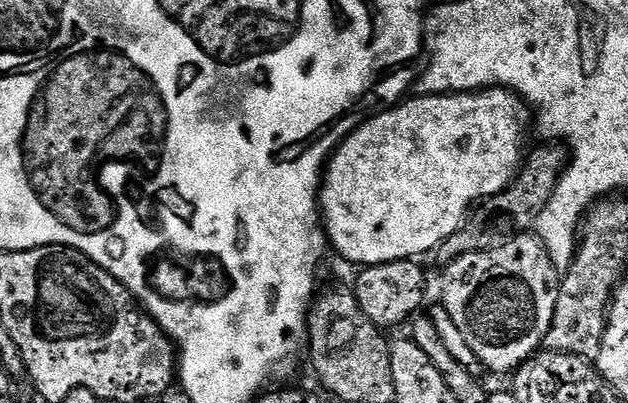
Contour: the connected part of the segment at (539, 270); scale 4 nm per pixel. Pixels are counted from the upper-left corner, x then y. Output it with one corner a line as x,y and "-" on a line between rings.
518,233
510,238
489,251
468,253
452,260
445,268
446,280
442,283
440,302
446,306
452,321
460,328
460,333
464,333
468,345
472,345
472,353
480,357
487,372
517,371
545,344
556,309
560,275
542,240
534,233

